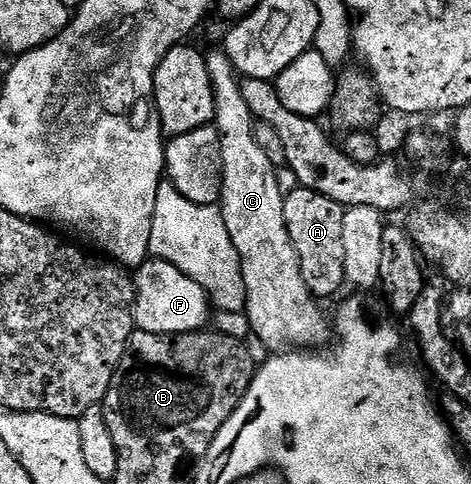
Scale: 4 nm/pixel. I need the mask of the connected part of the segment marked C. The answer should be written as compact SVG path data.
M225 51L209 53L206 56L208 74L214 87L214 124L220 134L220 150L222 151L222 198L220 207L224 226L228 226L228 234L238 251L242 263L242 277L246 287L245 319L250 319L250 328L258 335L258 340L270 350L318 350L329 345L332 340L332 324L326 321L321 312L319 301L304 286L304 278L300 270L300 258L292 246L292 238L288 234L288 226L284 222L284 187L278 181L276 166L268 162L264 150L256 143L254 133L255 118L252 110L248 110L248 102L244 102L239 73Z

